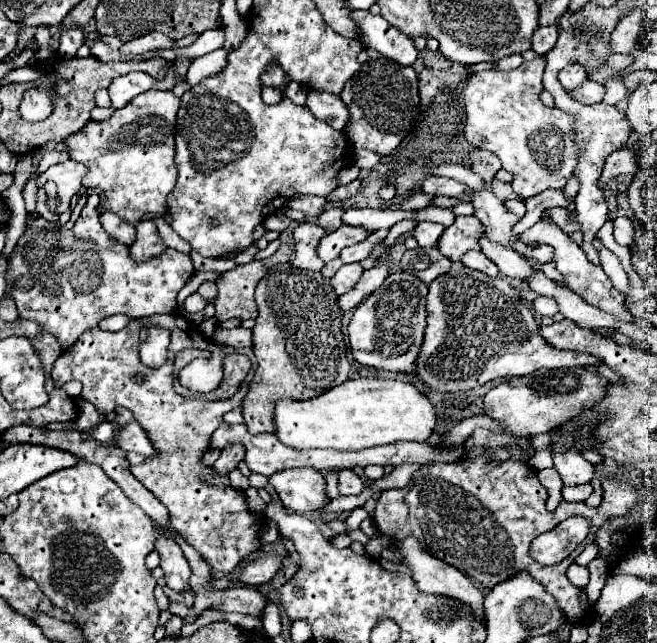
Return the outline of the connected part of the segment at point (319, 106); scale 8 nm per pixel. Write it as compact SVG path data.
M309 91L307 95L307 107L311 113L319 119L325 121L327 125L335 129L343 129L345 121L349 119L349 111L341 97L331 95L331 93L319 93L319 91Z

